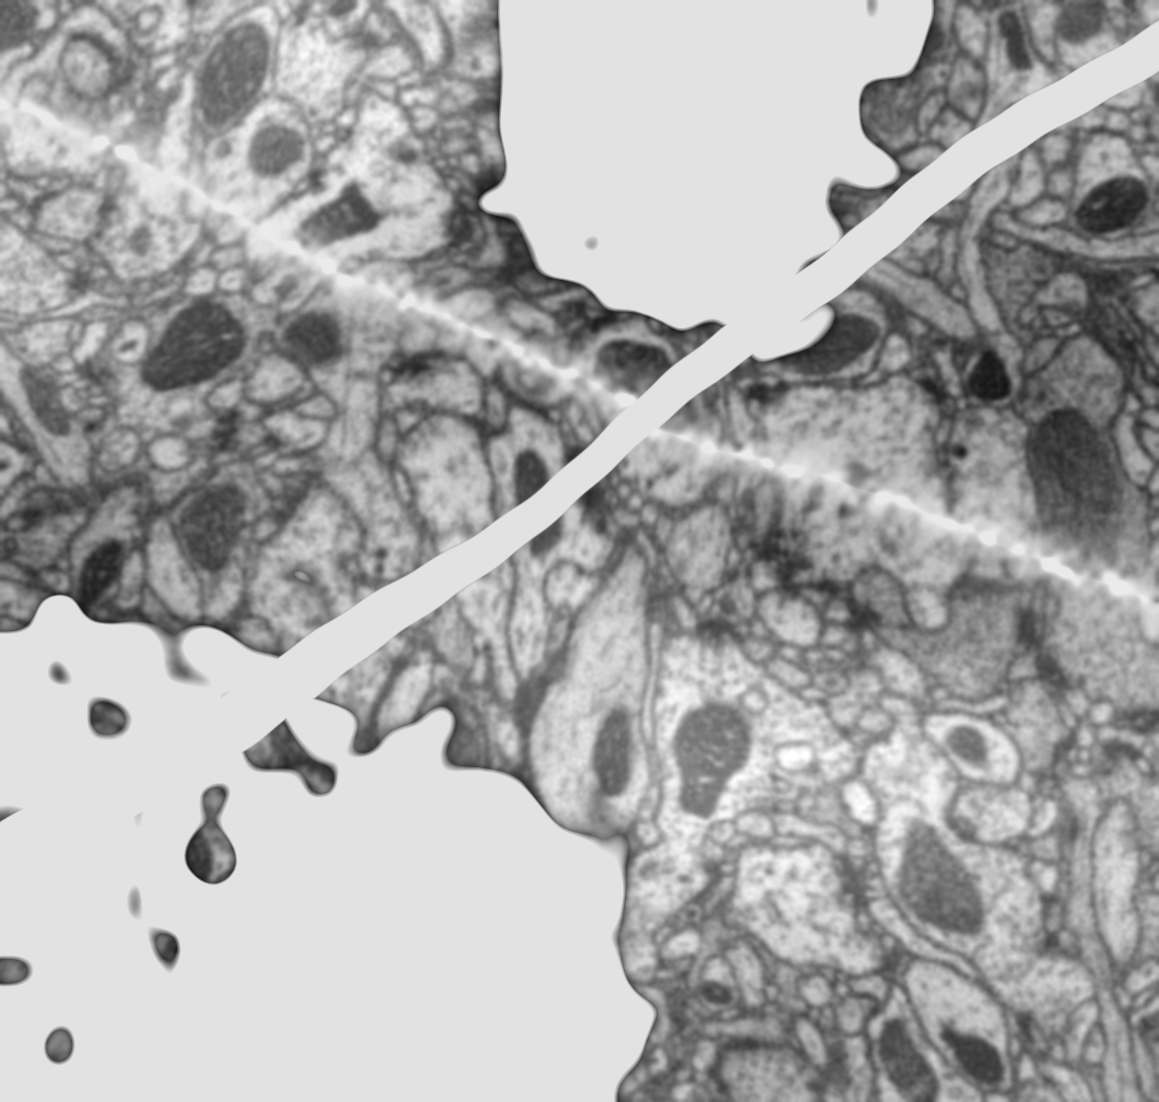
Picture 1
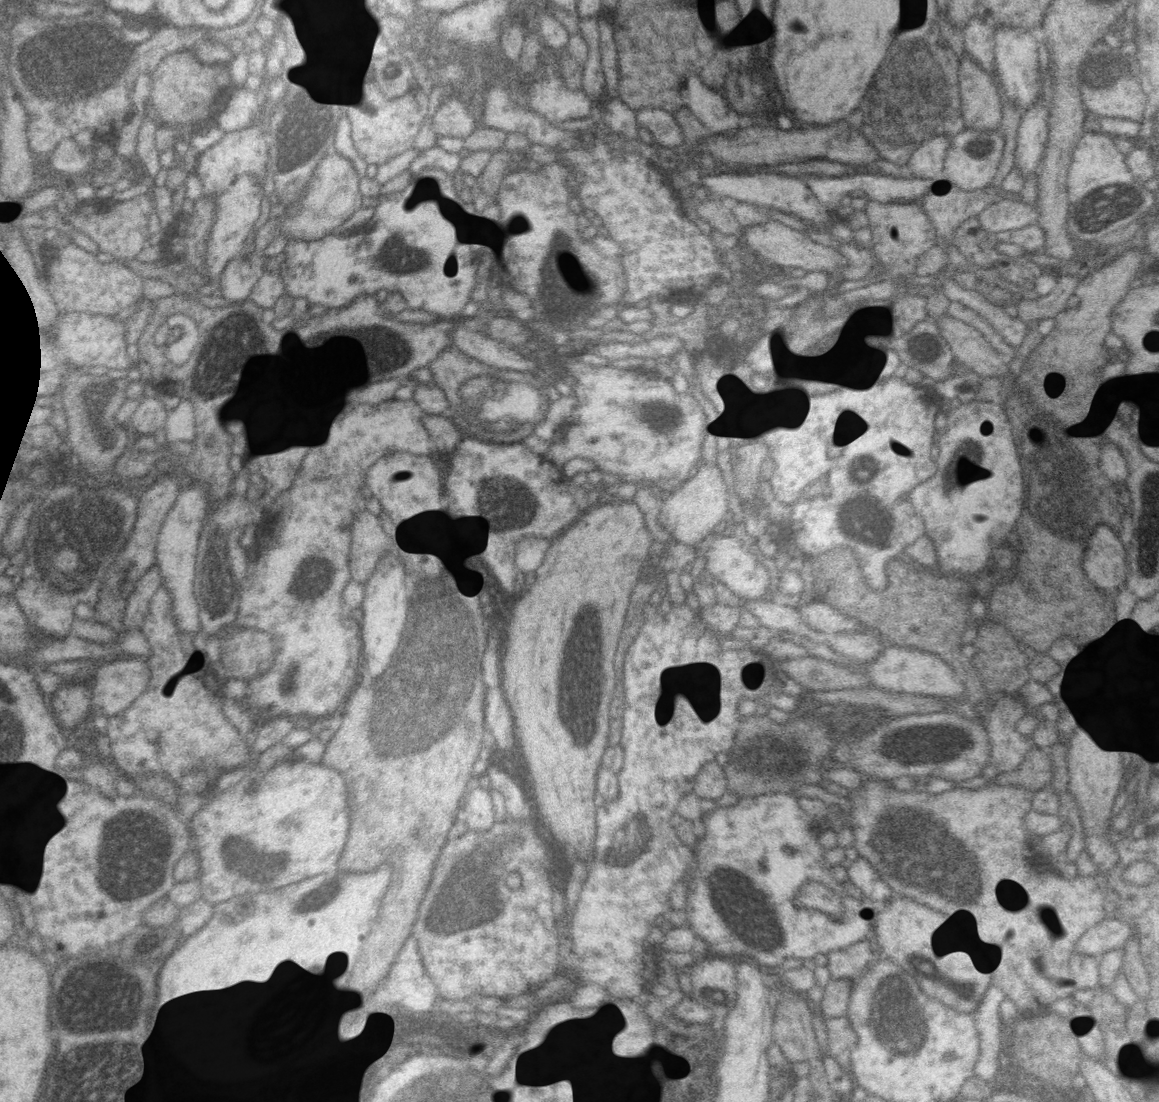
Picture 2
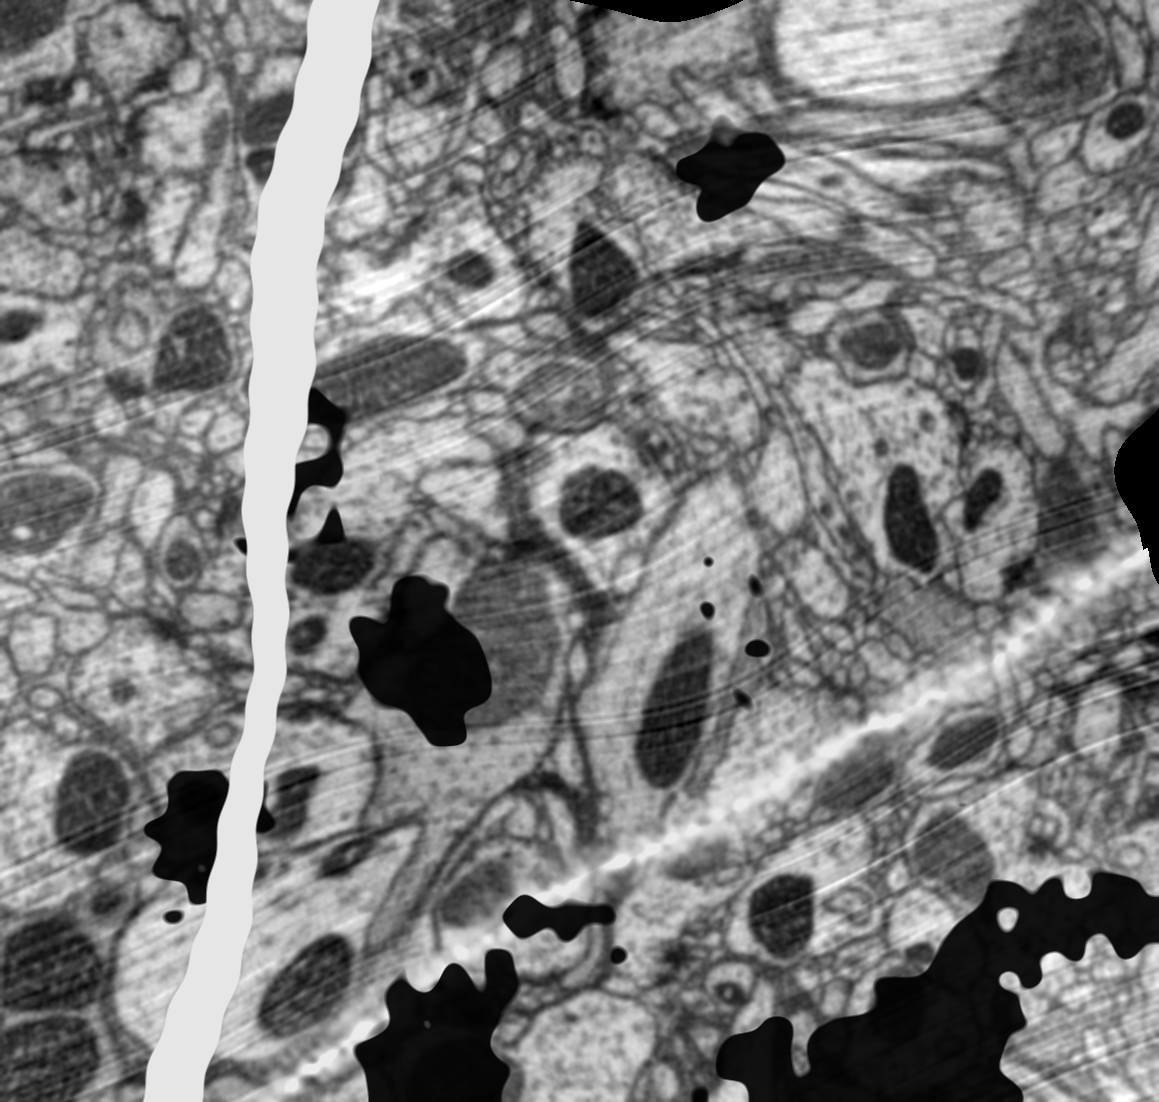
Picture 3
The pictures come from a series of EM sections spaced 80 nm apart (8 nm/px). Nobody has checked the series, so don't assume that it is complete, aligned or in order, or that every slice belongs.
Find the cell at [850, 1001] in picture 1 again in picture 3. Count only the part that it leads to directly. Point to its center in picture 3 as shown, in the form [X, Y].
[836, 993]

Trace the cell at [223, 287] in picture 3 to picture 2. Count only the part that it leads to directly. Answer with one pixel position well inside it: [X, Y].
[267, 291]

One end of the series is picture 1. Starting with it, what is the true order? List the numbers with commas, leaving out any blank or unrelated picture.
1, 2, 3

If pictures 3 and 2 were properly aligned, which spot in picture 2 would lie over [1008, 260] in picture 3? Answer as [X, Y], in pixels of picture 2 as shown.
[930, 259]

